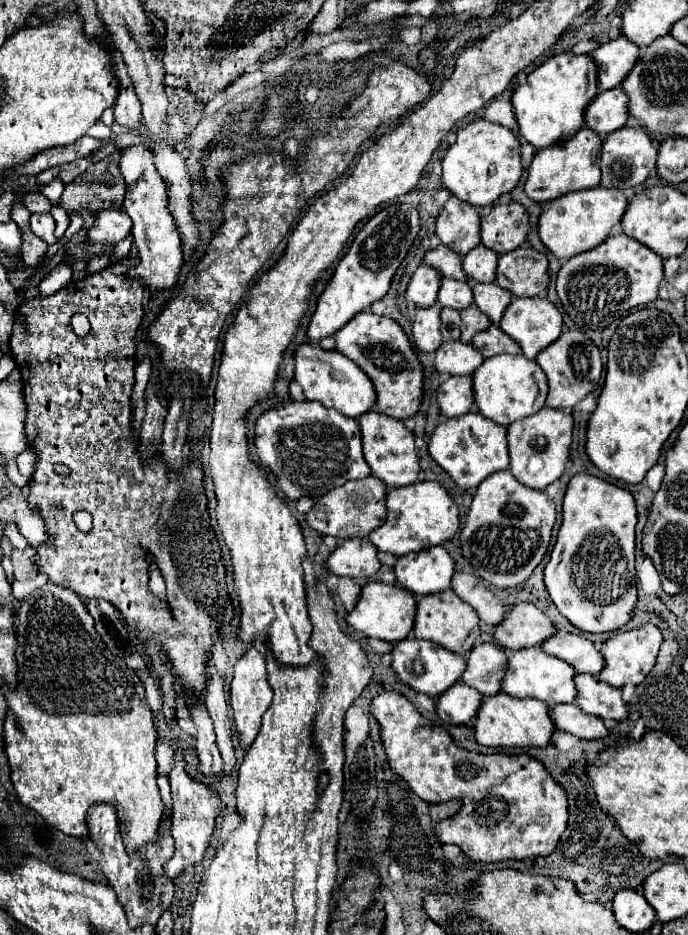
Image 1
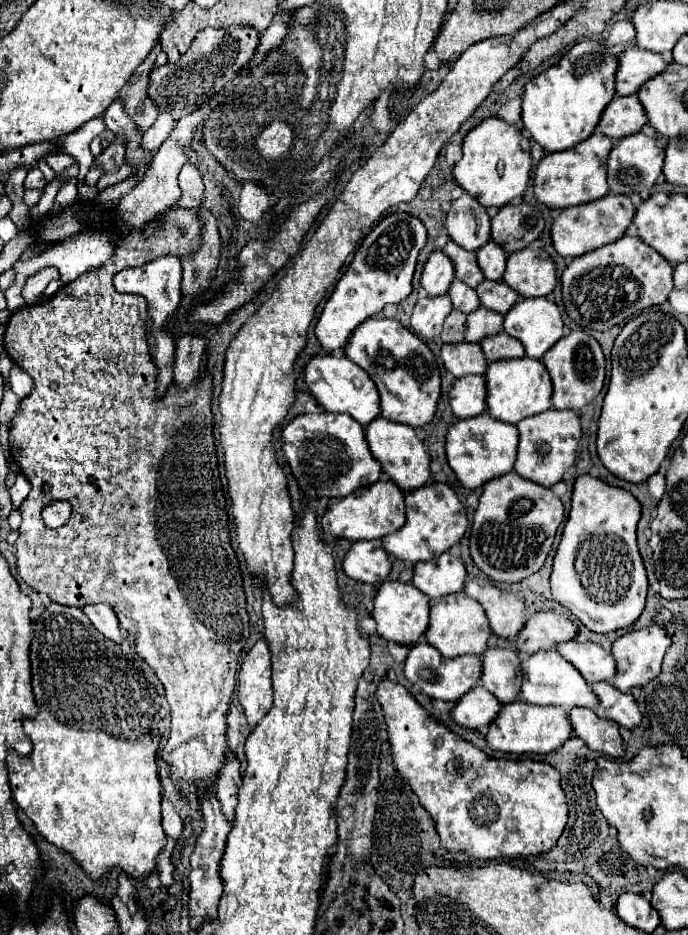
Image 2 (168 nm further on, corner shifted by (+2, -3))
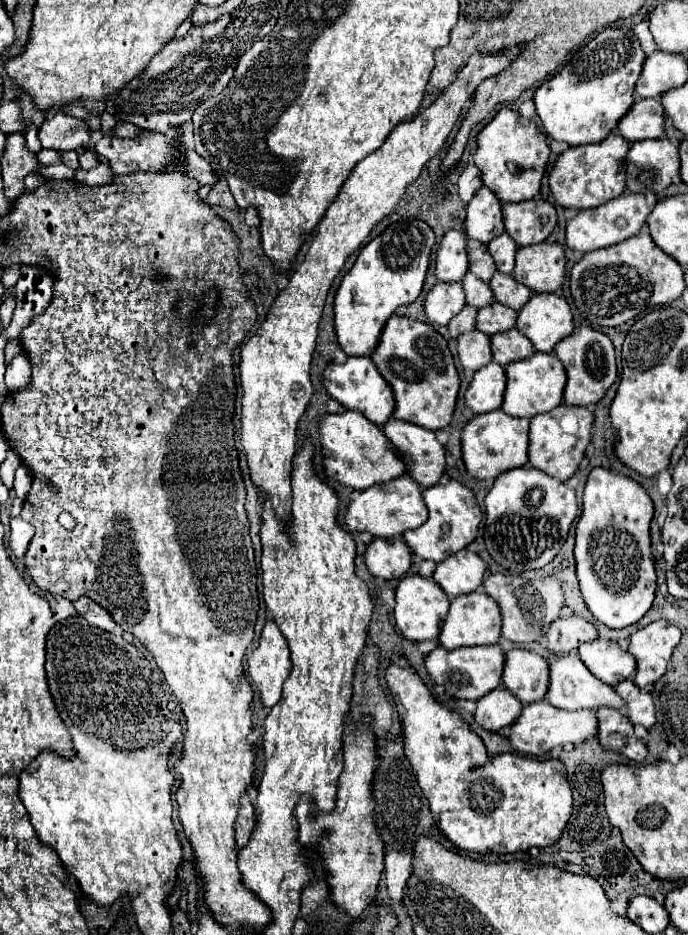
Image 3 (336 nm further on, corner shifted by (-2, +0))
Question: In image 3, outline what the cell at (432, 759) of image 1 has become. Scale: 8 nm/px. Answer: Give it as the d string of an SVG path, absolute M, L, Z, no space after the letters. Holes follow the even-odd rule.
M391 664L385 672L387 686L395 698L399 718L405 734L405 754L417 774L417 782L429 800L431 814L443 834L461 850L469 852L495 852L511 854L529 850L531 846L545 848L559 840L569 816L571 816L571 786L565 776L565 766L555 760L537 760L521 754L497 754L489 756L483 740L469 728L469 724L457 714L439 704L421 676L411 668L399 668Z

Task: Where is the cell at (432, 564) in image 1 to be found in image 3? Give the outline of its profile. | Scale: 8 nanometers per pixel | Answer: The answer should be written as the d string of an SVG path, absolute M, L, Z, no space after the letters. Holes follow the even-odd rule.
M461 550L437 564L433 580L453 600L457 596L475 592L483 584L485 572L487 572L487 562L483 558L479 558L475 552Z

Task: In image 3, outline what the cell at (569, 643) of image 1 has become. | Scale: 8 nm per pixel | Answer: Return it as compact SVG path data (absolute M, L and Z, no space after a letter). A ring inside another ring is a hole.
M593 640L585 646L579 646L579 658L583 664L605 684L617 686L621 680L627 680L635 674L635 658L621 650L613 640Z

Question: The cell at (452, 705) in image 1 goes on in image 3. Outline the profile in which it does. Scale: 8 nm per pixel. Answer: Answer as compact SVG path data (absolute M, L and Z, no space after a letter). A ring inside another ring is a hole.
M497 688L493 694L487 694L477 702L477 712L475 720L485 728L485 730L501 730L505 726L511 726L519 716L521 716L523 704L507 690L507 688Z

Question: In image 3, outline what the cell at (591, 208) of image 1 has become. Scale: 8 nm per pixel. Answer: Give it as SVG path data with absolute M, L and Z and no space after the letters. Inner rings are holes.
M631 192L621 194L615 200L609 200L597 208L583 210L573 220L569 220L567 222L567 246L577 252L591 252L597 248L619 244L627 240L629 236L635 236L647 222L649 214L651 214L651 208L647 206L643 194L631 194Z

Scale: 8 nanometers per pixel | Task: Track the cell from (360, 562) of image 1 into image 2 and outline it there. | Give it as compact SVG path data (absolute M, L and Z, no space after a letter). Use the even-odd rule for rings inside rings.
M355 541L343 559L347 577L371 585L379 585L391 571L391 561L379 541Z

